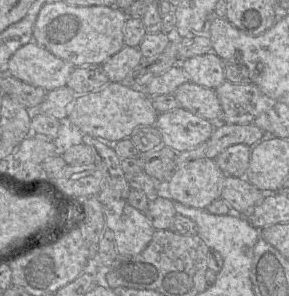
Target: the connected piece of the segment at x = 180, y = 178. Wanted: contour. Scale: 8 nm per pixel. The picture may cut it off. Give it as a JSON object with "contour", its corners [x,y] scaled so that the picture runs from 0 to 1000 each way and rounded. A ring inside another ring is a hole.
{"contour":[[[744,537],[654,544],[612,568],[564,622],[564,652],[595,679],[709,706],[765,666],[779,591]]]}

